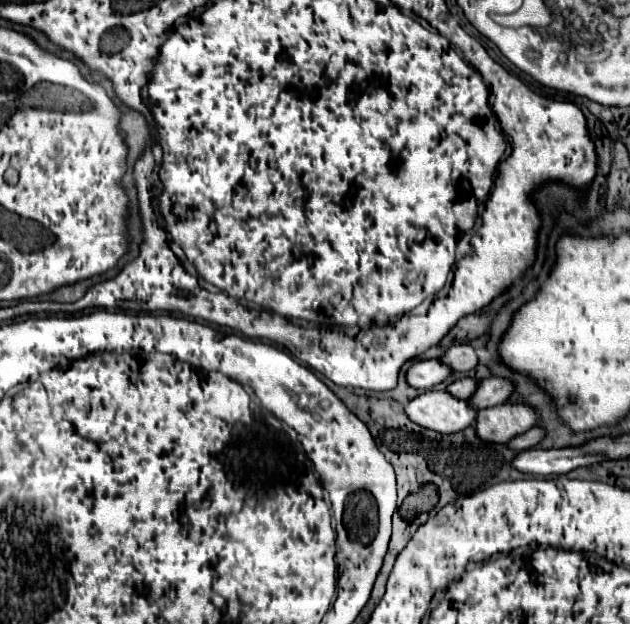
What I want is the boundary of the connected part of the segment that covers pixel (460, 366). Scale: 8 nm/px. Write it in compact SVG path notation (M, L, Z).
M451 345L449 349L443 351L439 361L451 365L453 373L465 373L477 365L477 355L475 355L473 347L469 347L469 345Z

